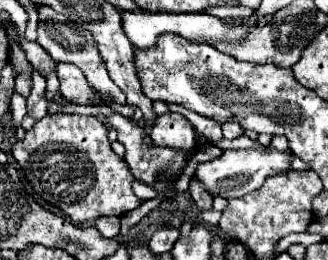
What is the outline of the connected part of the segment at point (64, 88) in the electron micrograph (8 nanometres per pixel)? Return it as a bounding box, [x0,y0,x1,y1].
[57,64,113,104]

